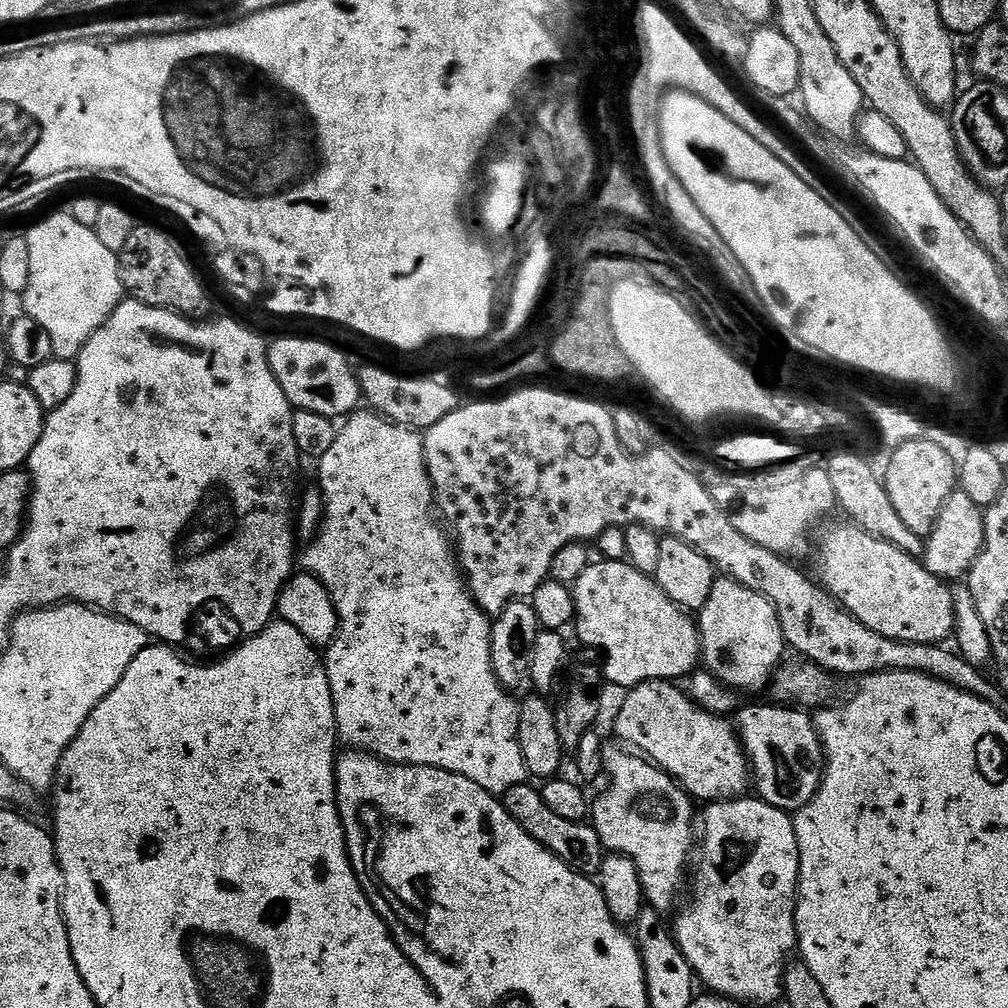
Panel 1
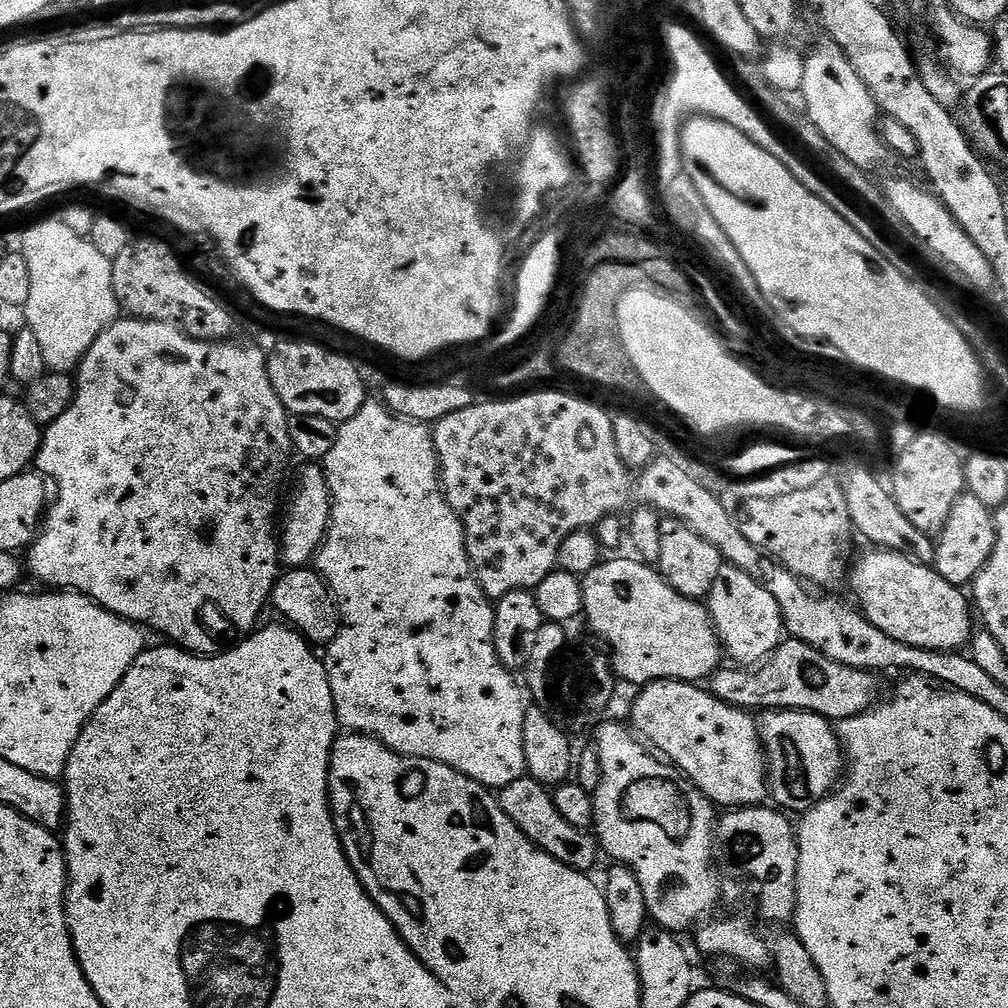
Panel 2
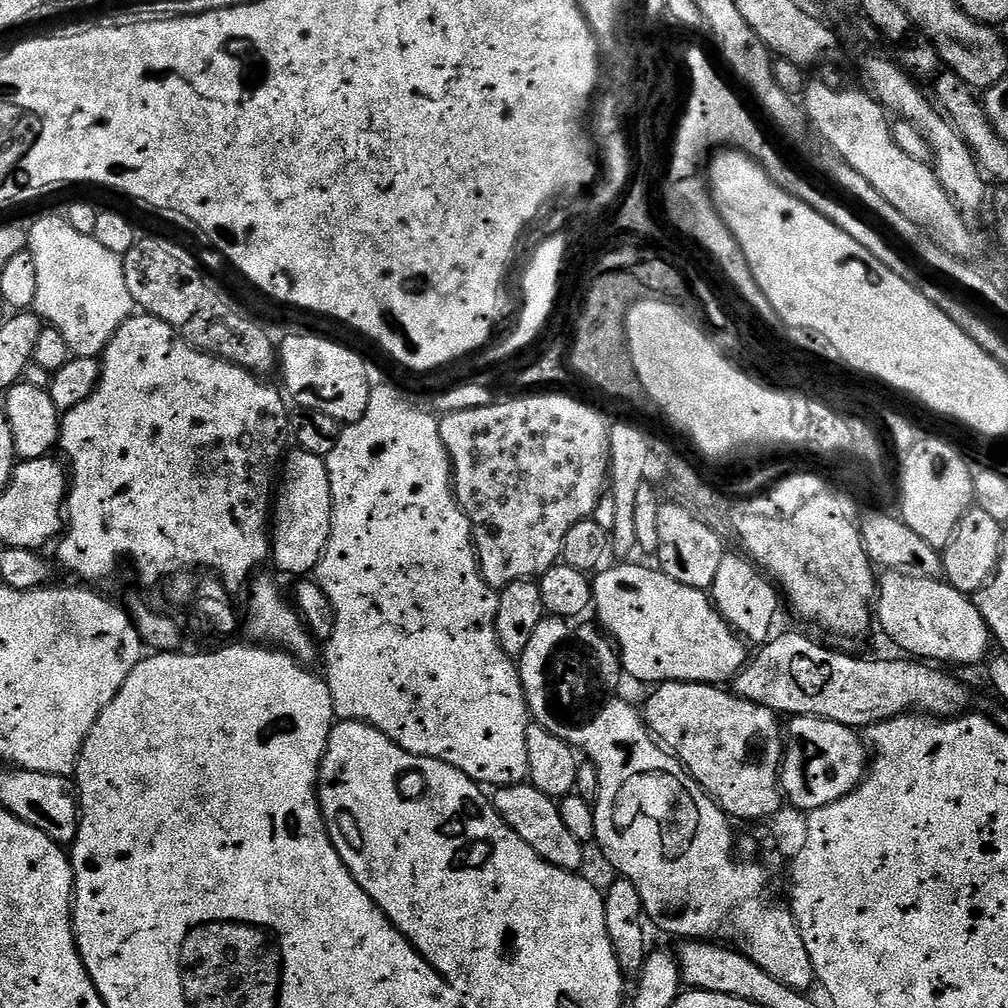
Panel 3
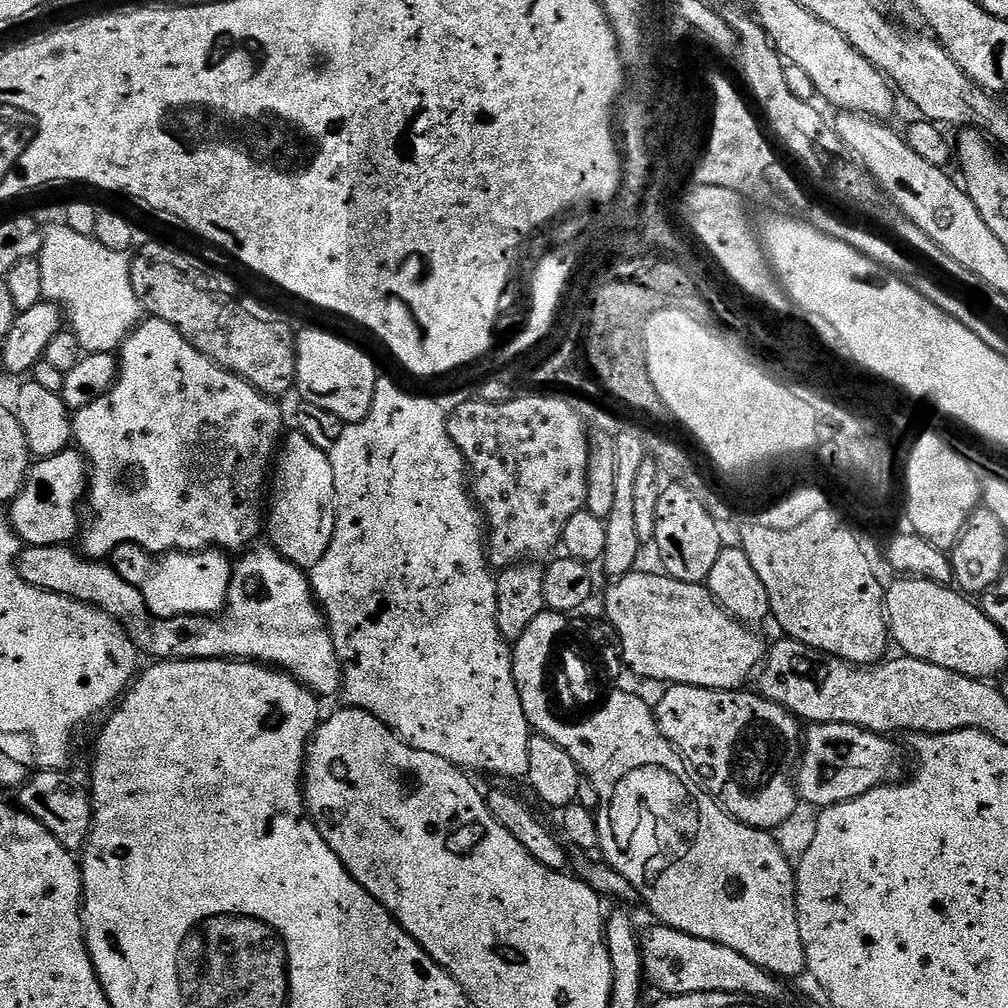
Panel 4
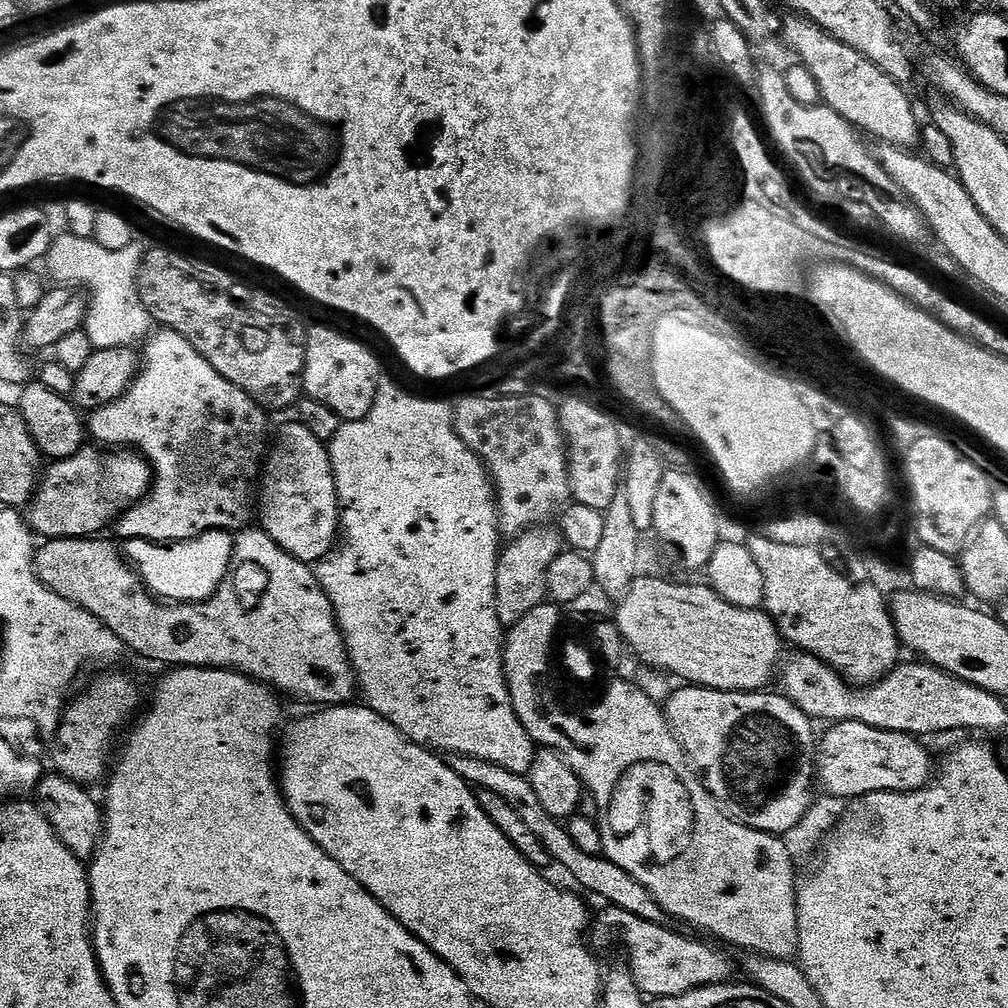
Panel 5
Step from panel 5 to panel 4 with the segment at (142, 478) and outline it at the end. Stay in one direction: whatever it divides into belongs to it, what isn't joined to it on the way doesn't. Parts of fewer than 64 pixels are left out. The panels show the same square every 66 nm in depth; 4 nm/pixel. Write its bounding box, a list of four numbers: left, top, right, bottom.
[10,447,89,546]

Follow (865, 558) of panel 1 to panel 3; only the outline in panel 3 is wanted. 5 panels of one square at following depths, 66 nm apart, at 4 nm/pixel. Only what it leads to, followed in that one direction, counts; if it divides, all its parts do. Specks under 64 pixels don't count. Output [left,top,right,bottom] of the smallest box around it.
[874,570,994,666]

